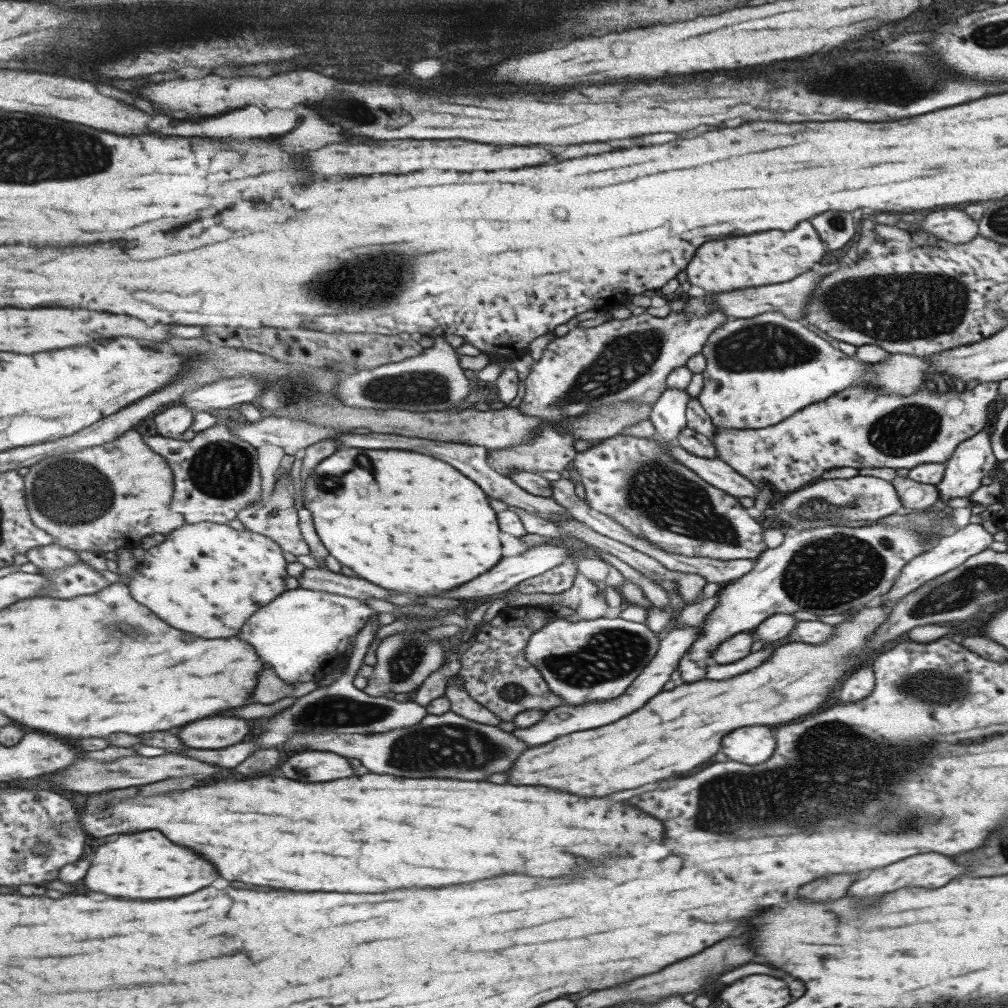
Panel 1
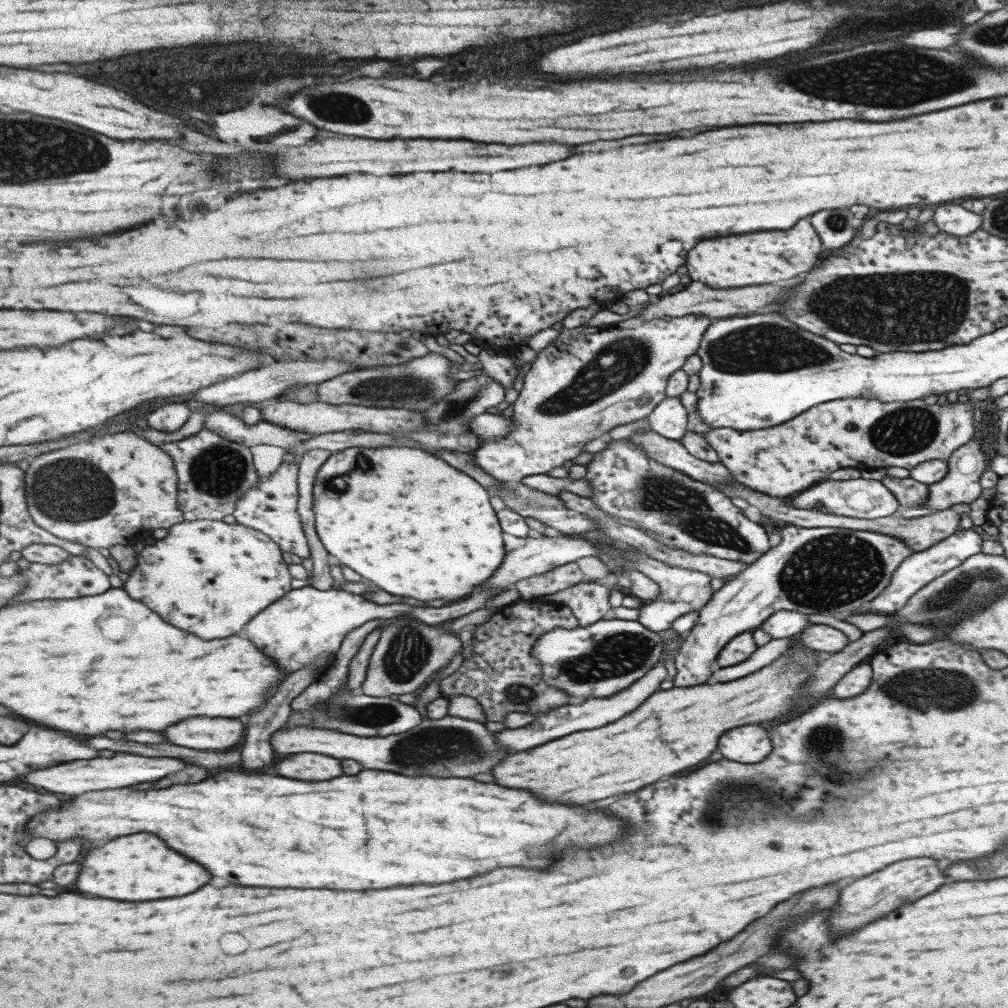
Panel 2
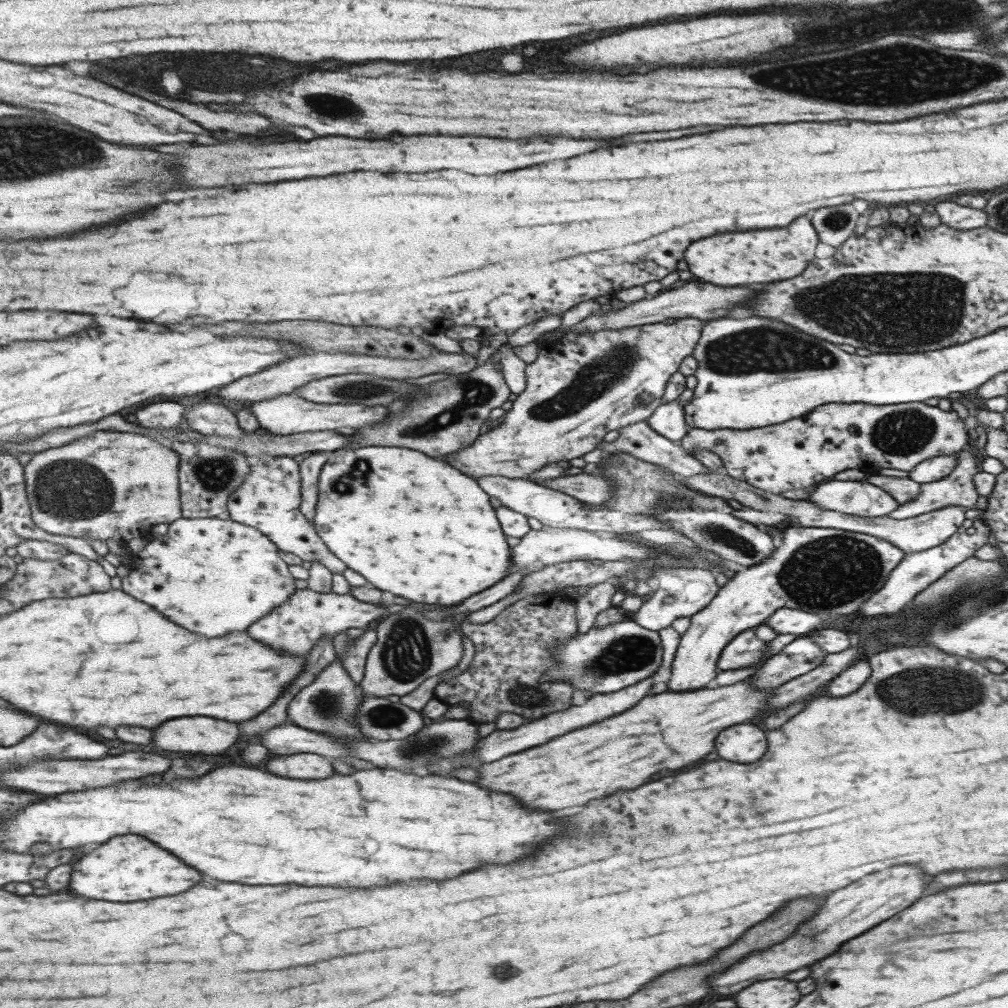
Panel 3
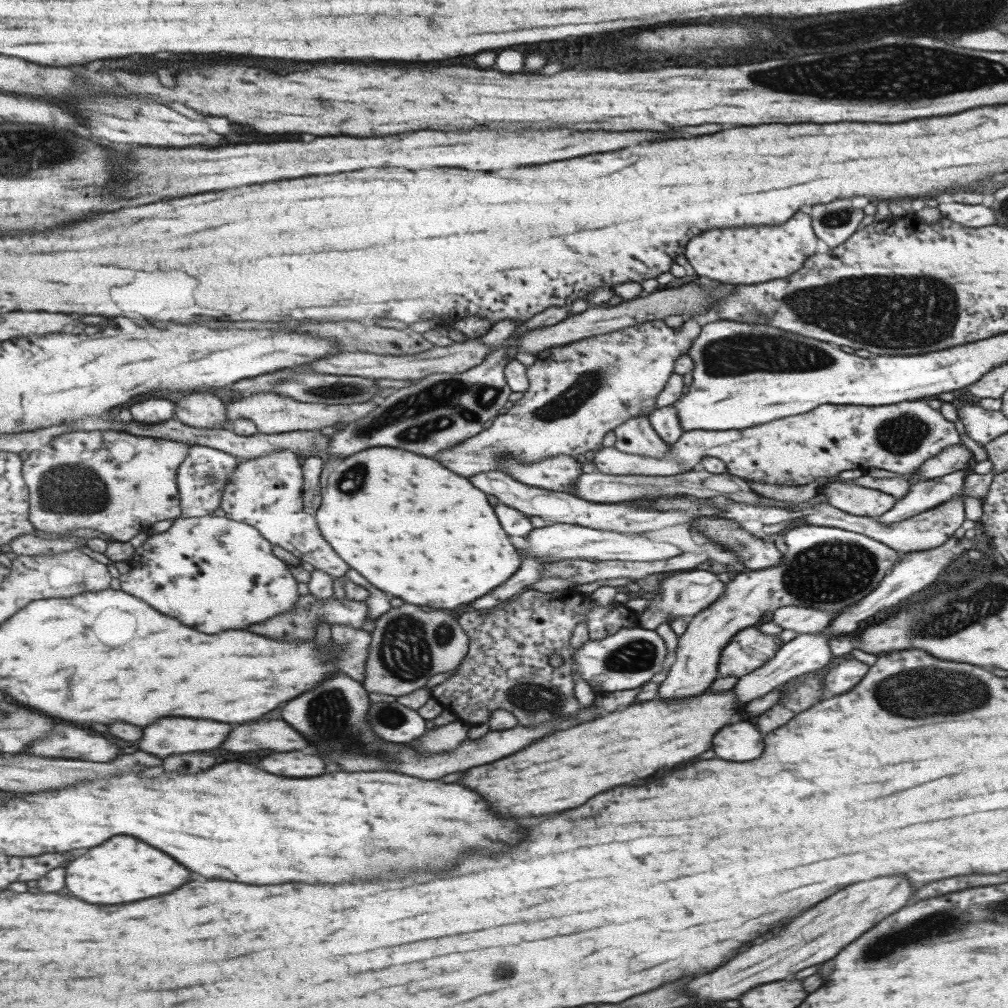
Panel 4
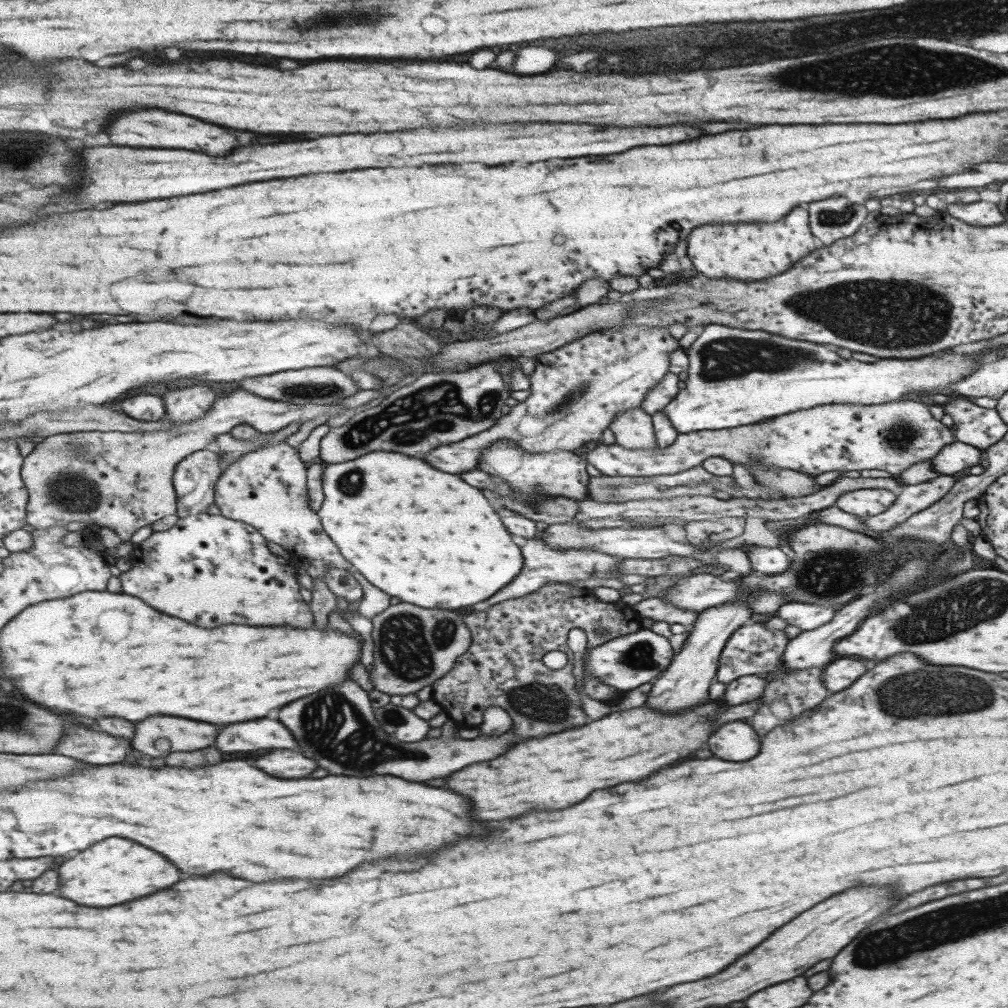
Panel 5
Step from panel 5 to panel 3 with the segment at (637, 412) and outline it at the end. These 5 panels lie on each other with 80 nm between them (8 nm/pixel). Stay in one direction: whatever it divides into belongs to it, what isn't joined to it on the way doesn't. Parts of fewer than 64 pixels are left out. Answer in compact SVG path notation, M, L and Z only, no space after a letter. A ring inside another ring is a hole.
M645 420L633 424L628 424L617 430L619 435L614 442L604 442L603 440L597 444L603 454L613 454L623 452L623 454L631 454L631 456L651 463L652 465L662 466L666 468L676 479L681 479L687 476L695 476L696 474L705 474L708 468L703 466L699 461L692 456L687 456L679 444L675 441L667 440L660 434L657 434L649 427Z

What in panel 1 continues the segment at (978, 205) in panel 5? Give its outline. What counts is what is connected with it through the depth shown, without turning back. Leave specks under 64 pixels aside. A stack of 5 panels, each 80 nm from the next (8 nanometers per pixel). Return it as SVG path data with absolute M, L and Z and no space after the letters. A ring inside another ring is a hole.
M937 210L924 215L918 228L926 232L926 234L933 234L935 238L950 242L953 244L965 244L977 234L978 223L971 220L961 210Z

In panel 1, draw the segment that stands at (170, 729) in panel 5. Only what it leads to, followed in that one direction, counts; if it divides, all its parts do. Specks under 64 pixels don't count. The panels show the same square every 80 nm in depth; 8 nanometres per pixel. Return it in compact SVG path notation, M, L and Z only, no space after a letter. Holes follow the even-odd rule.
M213 716L213 718L203 718L193 724L187 724L179 736L181 740L191 746L191 748L225 748L231 744L241 742L249 734L249 724L241 718L223 718L223 716Z

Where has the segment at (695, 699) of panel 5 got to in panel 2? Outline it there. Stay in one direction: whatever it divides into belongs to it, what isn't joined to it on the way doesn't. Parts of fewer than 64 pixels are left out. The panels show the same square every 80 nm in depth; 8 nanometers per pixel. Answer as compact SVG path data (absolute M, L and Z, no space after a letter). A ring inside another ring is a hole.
M787 526L780 530L781 540L767 552L758 556L743 571L736 574L711 594L710 599L699 609L695 625L683 634L678 653L674 656L676 674L673 687L690 687L703 684L711 674L710 664L728 640L741 632L759 628L764 620L778 610L793 610L801 614L833 616L841 613L862 612L863 602L870 602L891 580L893 571L912 550L901 540L891 535L873 531L843 528L798 528Z

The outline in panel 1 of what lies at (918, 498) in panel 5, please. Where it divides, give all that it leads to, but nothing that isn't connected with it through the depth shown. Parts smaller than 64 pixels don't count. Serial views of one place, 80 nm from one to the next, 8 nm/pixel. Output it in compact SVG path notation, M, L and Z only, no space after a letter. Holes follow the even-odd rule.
M982 429L961 442L945 461L942 479L934 485L938 490L938 505L945 506L950 498L968 498L980 486L981 478L992 476L996 469L989 433Z

